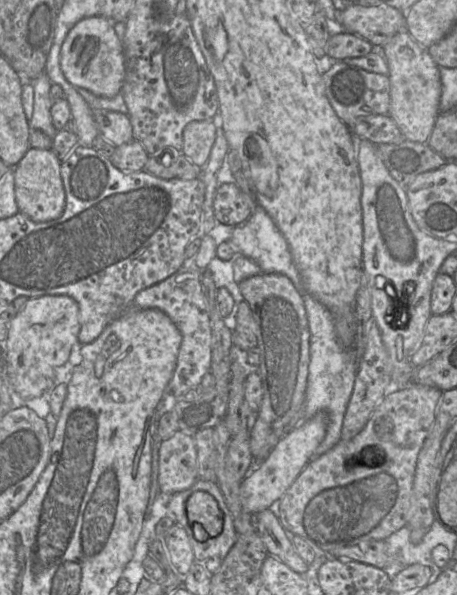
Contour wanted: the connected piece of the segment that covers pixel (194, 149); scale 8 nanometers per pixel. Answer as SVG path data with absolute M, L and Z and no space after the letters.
M211 120L192 121L183 130L183 154L195 165L203 167L209 159L216 139L216 126Z

